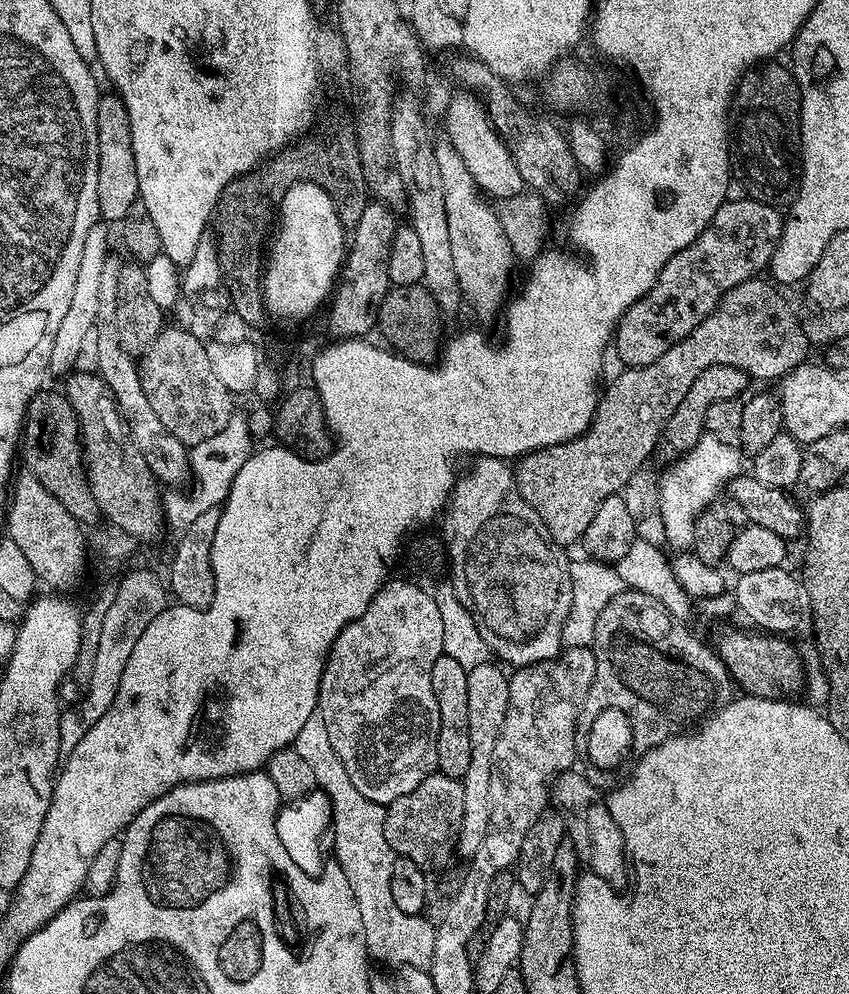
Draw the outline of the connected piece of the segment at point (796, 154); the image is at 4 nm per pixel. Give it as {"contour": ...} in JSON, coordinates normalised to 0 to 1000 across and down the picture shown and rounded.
{"contour":[[[919,62],[880,72],[867,86],[860,110],[860,169],[882,201],[932,206],[942,193],[942,88]]]}

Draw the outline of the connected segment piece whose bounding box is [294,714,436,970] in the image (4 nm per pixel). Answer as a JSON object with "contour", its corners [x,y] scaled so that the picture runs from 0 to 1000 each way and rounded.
{"contour":[[[376,718],[360,722],[356,734],[351,734],[347,749],[351,759],[370,774],[373,794],[377,794],[389,805],[391,812],[391,825],[389,832],[390,856],[396,857],[398,867],[403,871],[403,879],[408,887],[412,887],[410,897],[417,899],[417,907],[422,909],[422,920],[426,922],[426,936],[431,936],[431,956],[439,967],[448,970],[462,970],[463,975],[488,972],[489,974],[508,975],[511,964],[511,944],[514,943],[514,930],[503,926],[503,921],[484,922],[473,920],[459,900],[459,875],[466,866],[459,847],[455,847],[455,813],[445,807],[436,807],[431,799],[423,797],[412,787],[412,779],[408,779],[408,771],[393,759],[393,751],[389,751],[389,738],[384,738],[384,726],[379,726]]]}

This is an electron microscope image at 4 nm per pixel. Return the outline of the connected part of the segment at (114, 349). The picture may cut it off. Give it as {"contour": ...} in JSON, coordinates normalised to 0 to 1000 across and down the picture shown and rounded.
{"contour":[[[140,261],[126,262],[121,263],[120,284],[115,287],[115,320],[113,321],[112,332],[115,336],[115,368],[113,374],[122,382],[122,387],[132,393],[132,401],[137,403],[137,411],[141,413],[148,425],[158,449],[163,449],[167,461],[172,461],[172,469],[177,469],[177,473],[184,478],[185,484],[190,488],[210,489],[205,487],[212,487],[217,482],[220,484],[224,479],[223,452],[214,445],[210,445],[210,441],[205,441],[205,437],[200,437],[200,433],[196,433],[196,429],[191,429],[186,416],[181,416],[181,411],[177,409],[177,403],[172,401],[172,392],[167,392],[161,363],[153,356],[148,356],[148,352],[144,352],[144,348],[139,344],[137,339],[137,297],[139,296],[139,276],[141,275],[143,263]]]}

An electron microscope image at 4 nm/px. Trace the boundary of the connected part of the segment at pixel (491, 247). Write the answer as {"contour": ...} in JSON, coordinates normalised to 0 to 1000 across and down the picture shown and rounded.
{"contour":[[[527,139],[515,140],[511,152],[516,159],[516,172],[521,174],[521,187],[525,187],[525,224],[530,230],[530,247],[542,297],[568,321],[575,322],[584,313],[588,315],[600,301],[598,285],[603,282],[605,255],[588,212],[575,206],[576,198],[561,185],[544,161],[544,155],[535,151]]]}

